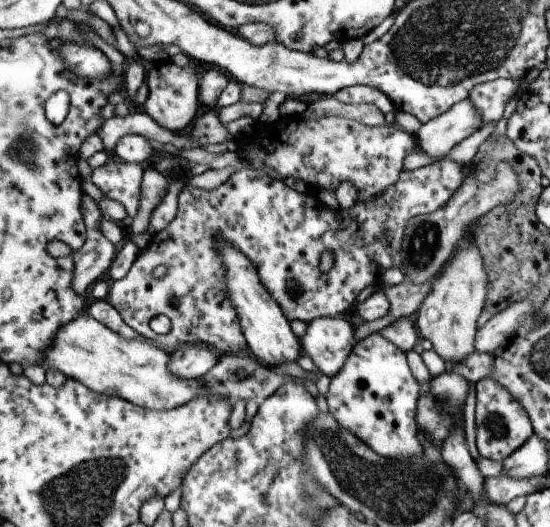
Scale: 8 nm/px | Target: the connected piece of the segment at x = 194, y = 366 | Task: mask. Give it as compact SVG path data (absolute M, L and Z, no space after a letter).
M209 345L181 346L172 355L169 369L182 379L200 379L220 360L220 356Z

